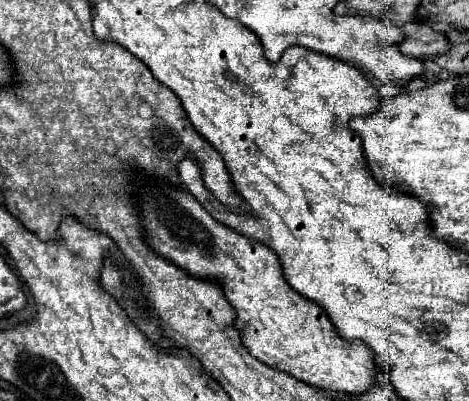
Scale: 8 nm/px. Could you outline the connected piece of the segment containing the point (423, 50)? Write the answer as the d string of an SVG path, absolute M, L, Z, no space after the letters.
M405 23L403 31L407 39L401 43L401 53L409 57L431 57L431 55L445 55L451 49L447 35L433 31L421 23Z

